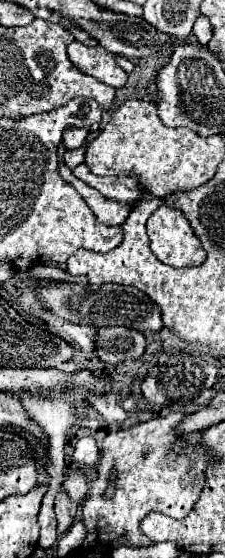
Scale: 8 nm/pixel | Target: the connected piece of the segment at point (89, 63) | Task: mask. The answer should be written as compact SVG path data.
M73 41L73 45L67 47L67 55L71 63L77 65L77 69L81 69L81 73L87 73L107 85L125 87L127 73L117 65L115 55L109 53L105 47L87 47L79 41Z

